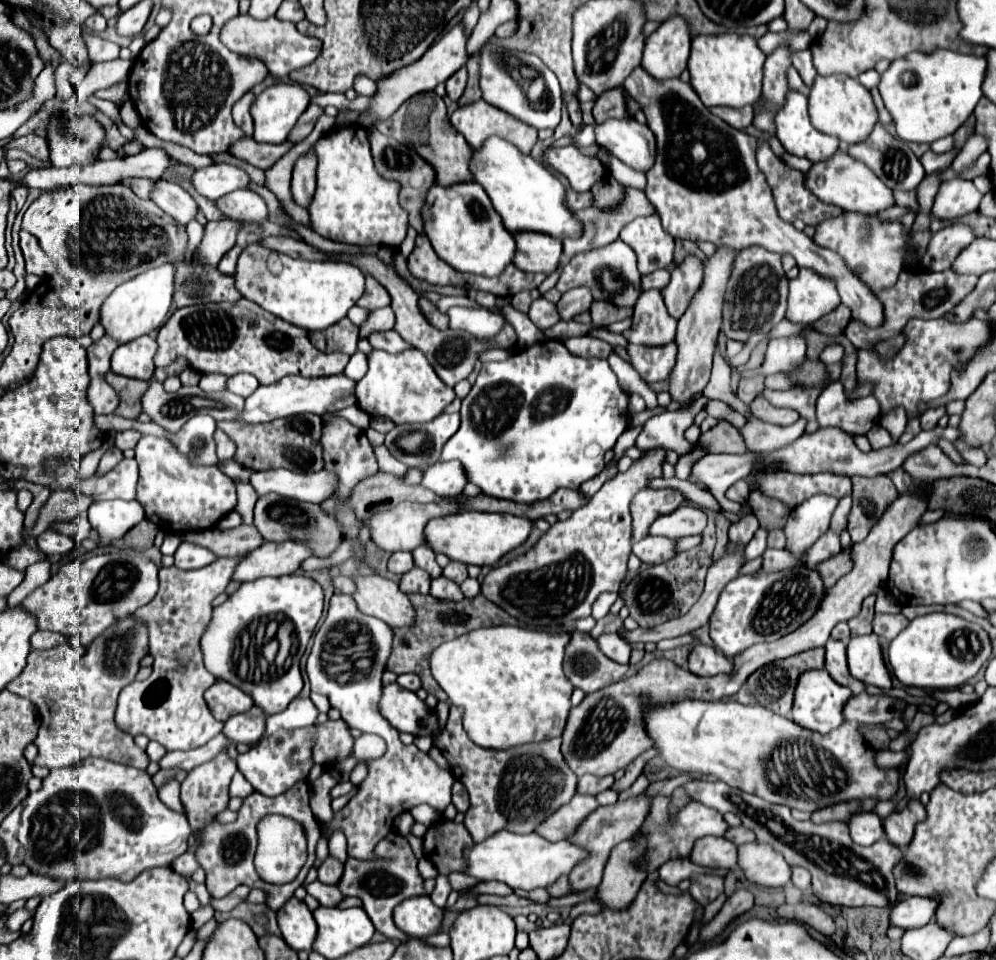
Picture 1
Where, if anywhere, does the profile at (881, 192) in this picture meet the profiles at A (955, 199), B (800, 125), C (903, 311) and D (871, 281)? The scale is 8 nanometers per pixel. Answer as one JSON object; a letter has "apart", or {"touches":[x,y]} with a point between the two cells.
{"A":"apart","B":{"touches":[828,158]},"C":"apart","D":{"touches":[859,211]}}

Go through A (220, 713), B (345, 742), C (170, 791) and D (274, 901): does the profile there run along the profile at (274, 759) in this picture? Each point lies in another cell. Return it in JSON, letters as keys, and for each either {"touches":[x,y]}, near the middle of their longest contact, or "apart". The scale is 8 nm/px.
{"A":"apart","B":{"touches":[314,745]},"C":"apart","D":{"touches":[279,794]}}

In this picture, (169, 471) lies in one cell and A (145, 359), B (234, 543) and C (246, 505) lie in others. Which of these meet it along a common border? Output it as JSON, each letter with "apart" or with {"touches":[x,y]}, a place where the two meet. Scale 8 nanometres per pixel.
{"A":"apart","B":{"touches":[198,530]},"C":{"touches":[235,492]}}

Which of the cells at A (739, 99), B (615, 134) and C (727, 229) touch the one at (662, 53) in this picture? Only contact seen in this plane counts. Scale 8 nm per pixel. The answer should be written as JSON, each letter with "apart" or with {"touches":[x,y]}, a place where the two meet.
{"A":{"touches":[689,52]},"B":"apart","C":{"touches":[654,76]}}

